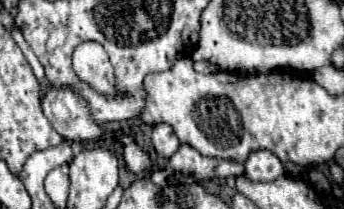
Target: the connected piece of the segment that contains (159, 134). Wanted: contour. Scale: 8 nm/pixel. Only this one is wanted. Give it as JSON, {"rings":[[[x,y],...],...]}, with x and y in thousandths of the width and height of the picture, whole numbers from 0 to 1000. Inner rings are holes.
{"rings":[[[465,589],[448,608],[448,636],[442,636],[442,694],[459,732],[459,751],[494,751],[517,722],[523,703],[523,675],[506,636],[506,617],[483,589]]]}

